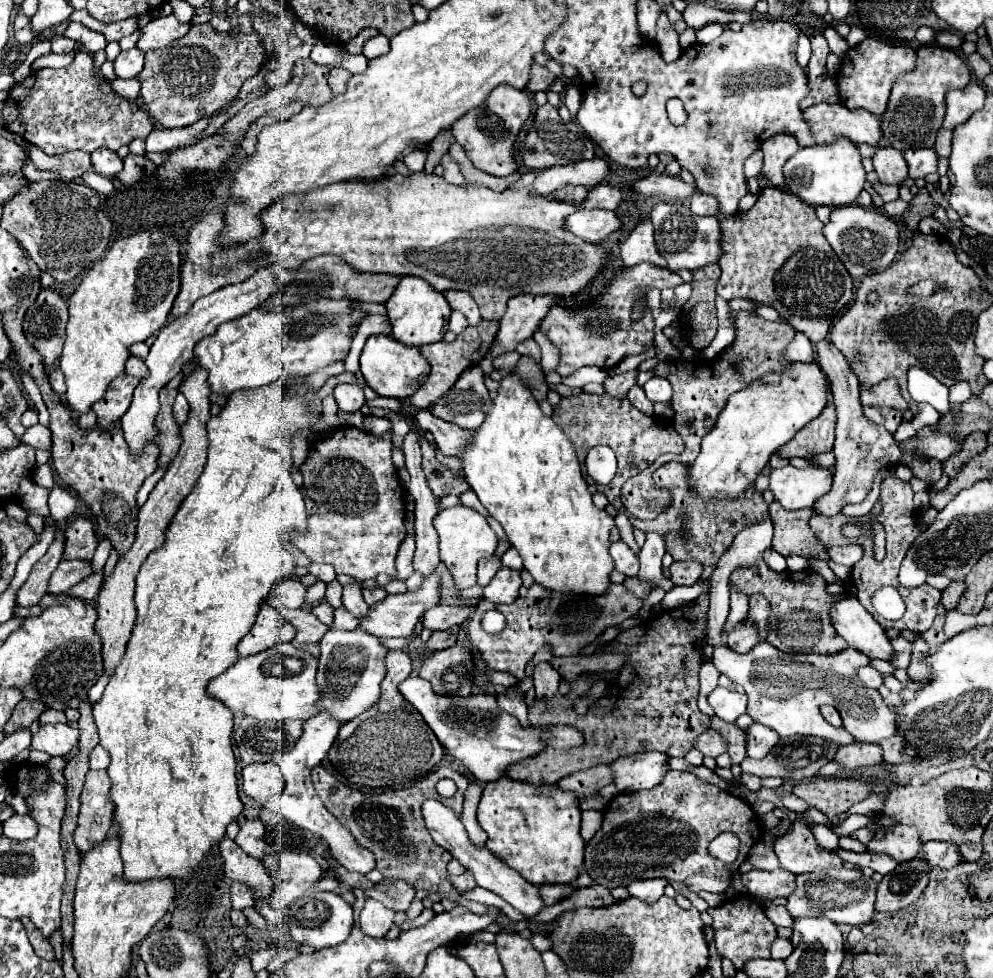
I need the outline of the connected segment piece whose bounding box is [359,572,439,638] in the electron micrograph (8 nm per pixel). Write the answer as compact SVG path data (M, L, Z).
M433 572L429 578L423 580L423 586L419 592L387 596L383 602L369 606L367 616L363 620L359 620L359 628L377 638L409 638L413 634L413 628L415 628L419 616L437 604L439 604L439 572Z

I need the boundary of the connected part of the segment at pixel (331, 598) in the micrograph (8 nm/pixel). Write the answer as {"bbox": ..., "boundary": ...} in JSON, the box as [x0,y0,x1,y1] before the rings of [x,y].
{"bbox":[325,580,341,608],"boundary":[[[333,580],[333,582],[327,584],[325,600],[327,600],[333,608],[339,608],[339,606],[341,606],[341,584],[339,584],[337,580]]]}

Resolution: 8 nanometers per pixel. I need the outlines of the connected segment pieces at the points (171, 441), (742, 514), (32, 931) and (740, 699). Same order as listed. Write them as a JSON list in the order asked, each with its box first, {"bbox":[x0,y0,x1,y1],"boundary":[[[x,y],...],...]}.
[{"bbox":[155,388,181,468],"boundary":[[[163,388],[159,394],[161,408],[155,418],[155,428],[159,428],[159,436],[155,436],[155,444],[159,446],[159,452],[161,452],[159,454],[159,468],[169,466],[181,446],[179,426],[171,414],[171,406],[173,406],[175,396],[177,396],[177,390],[169,390],[169,388]]]},{"bbox":[631,462,769,578],"boundary":[[[673,462],[657,470],[655,482],[673,492],[673,506],[663,514],[659,514],[655,520],[643,522],[637,518],[631,518],[631,524],[643,532],[651,530],[651,532],[663,534],[667,552],[673,556],[673,560],[699,560],[705,568],[703,578],[711,578],[711,572],[715,570],[713,564],[717,564],[721,554],[729,548],[735,534],[759,522],[769,512],[769,506],[765,504],[761,492],[755,490],[755,486],[747,488],[743,496],[735,500],[719,500],[719,504],[707,504],[707,500],[695,500],[695,496],[691,496],[691,486],[687,484],[687,476],[689,476],[689,466],[681,462],[679,464]]]},{"bbox":[21,918,55,960],"boundary":[[[23,918],[21,922],[23,922],[23,926],[25,926],[27,934],[29,934],[29,942],[31,942],[35,954],[37,954],[39,958],[43,958],[43,960],[53,960],[55,954],[53,954],[53,946],[49,944],[49,940],[43,938],[43,934],[41,934],[33,924],[31,924],[31,920]]]},{"bbox":[709,686,747,722],"boundary":[[[717,686],[711,694],[709,694],[709,704],[715,710],[715,714],[721,720],[727,722],[735,722],[741,714],[745,714],[745,706],[747,706],[747,696],[741,692],[729,692],[723,686]]]}]

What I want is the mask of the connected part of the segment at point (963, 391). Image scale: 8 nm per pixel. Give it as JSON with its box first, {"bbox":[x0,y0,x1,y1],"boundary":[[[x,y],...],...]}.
{"bbox":[949,382,971,420],"boundary":[[[957,382],[955,386],[951,386],[949,388],[951,392],[949,392],[949,410],[951,412],[955,412],[955,420],[959,418],[959,406],[963,404],[963,402],[967,402],[969,398],[971,398],[971,388],[969,388],[969,384],[967,382]]]}

